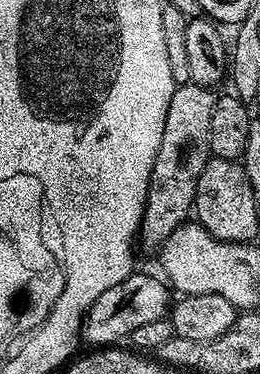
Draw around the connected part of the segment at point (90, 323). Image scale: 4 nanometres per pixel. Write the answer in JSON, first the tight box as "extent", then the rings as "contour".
{"extent":[84,271,171,347],"contour":[[[134,271],[119,287],[103,291],[103,295],[95,299],[95,303],[85,316],[84,340],[90,341],[93,347],[113,347],[128,339],[131,331],[144,327],[146,323],[155,323],[155,319],[166,316],[171,309],[171,300],[169,301],[171,289],[160,276],[157,277]]]}

